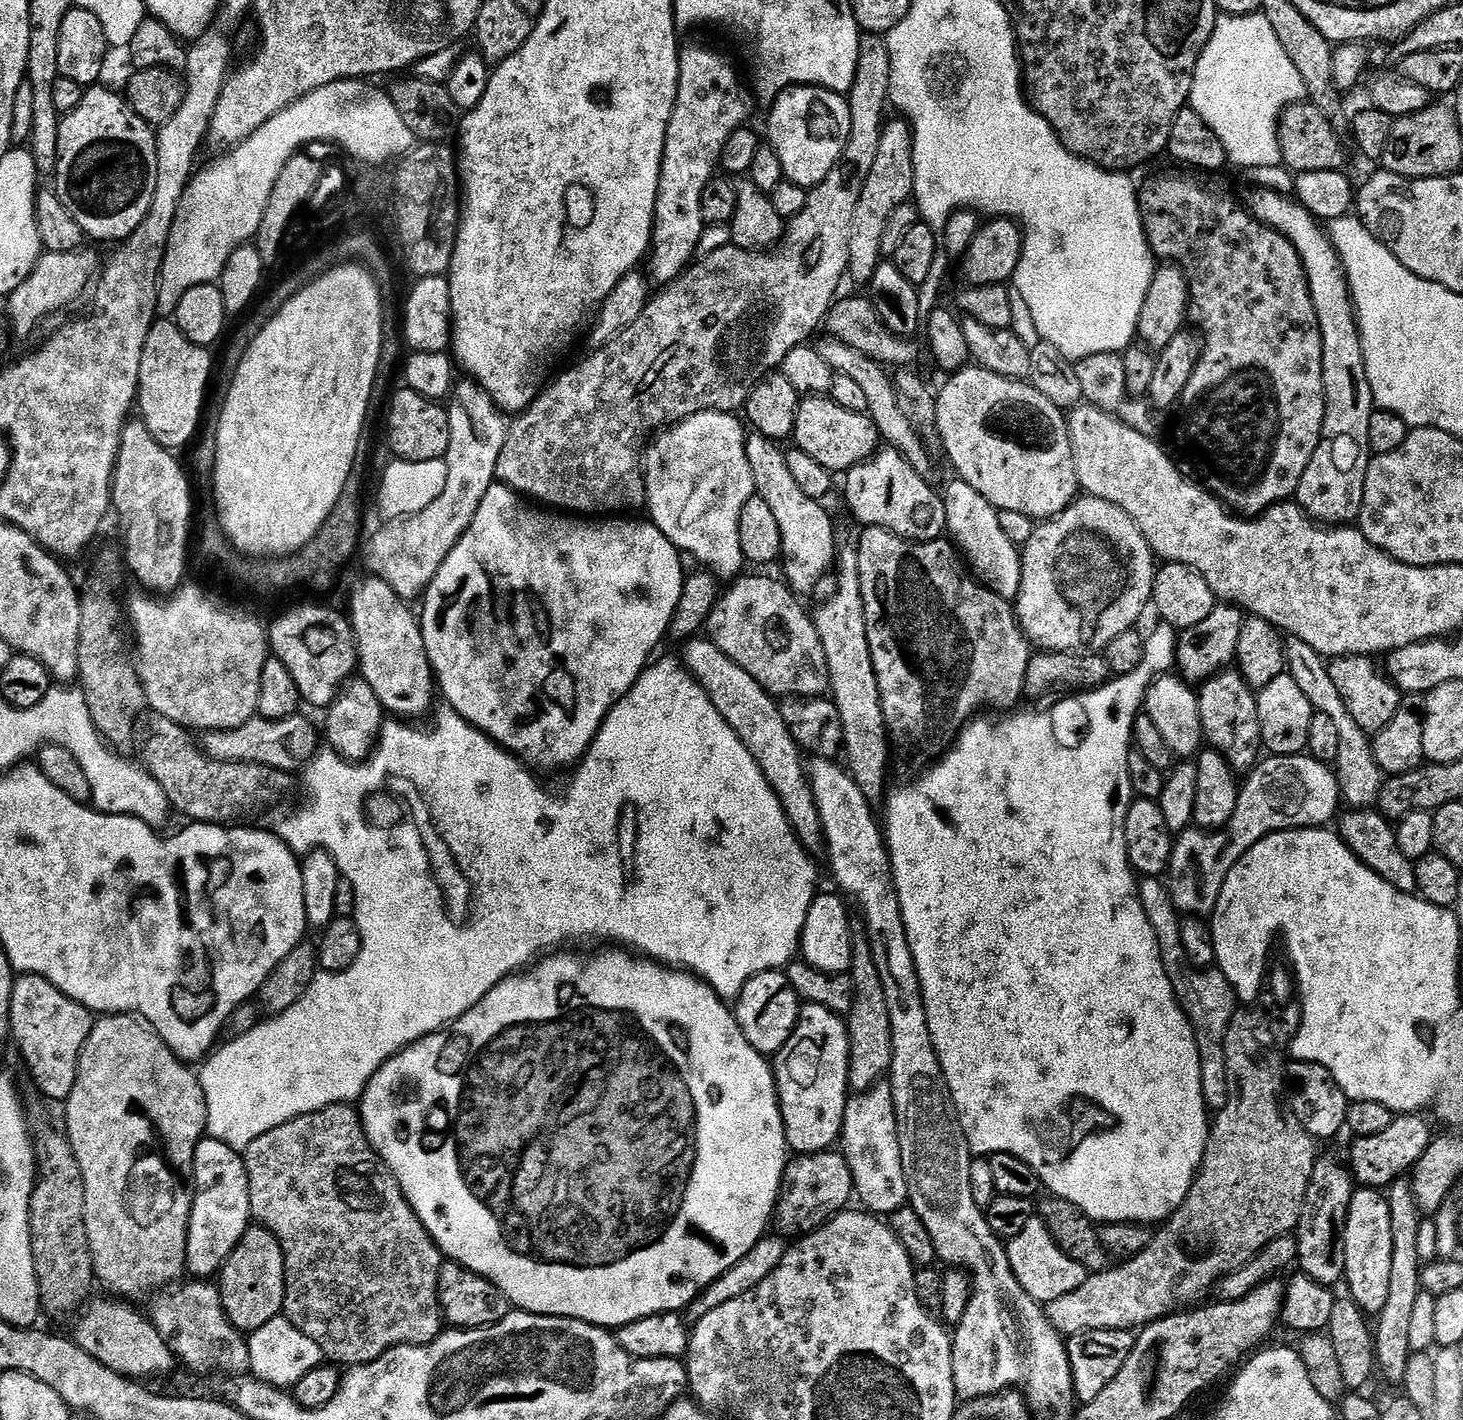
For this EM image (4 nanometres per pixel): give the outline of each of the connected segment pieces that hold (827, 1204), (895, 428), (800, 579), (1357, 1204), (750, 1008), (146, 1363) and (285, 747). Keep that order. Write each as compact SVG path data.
M816 1150L811 1154L797 1156L800 1156L797 1160L795 1157L788 1161L784 1170L784 1186L776 1202L774 1224L781 1228L781 1233L810 1233L836 1213L847 1209L851 1205L848 1203L854 1200L855 1175L843 1153L836 1150Z
M831 334L825 335L825 340L817 339L813 348L816 353L825 359L835 373L853 377L854 382L865 391L868 415L875 422L881 437L900 453L917 470L918 473L929 475L932 468L932 460L928 456L927 448L921 440L916 438L917 429L911 420L911 417L902 409L902 400L899 395L899 389L894 380L888 376L889 371L881 364L877 363L870 356L864 355L854 347L840 341Z
M753 434L745 439L744 445L750 470L756 476L757 493L778 518L778 528L782 534L782 565L788 575L787 583L797 593L808 592L815 586L816 580L822 579L824 572L831 573L837 563L836 528L823 508L825 505L804 494L798 482L794 482L785 449L777 441L769 436Z
M1367 1186L1355 1191L1349 1206L1343 1238L1346 1252L1344 1272L1346 1284L1353 1288L1351 1289L1353 1293L1366 1292L1365 1311L1378 1314L1388 1298L1394 1250L1391 1207L1383 1191Z
M777 970L750 978L734 1004L734 1015L742 1034L750 1042L750 1046L754 1046L754 1050L758 1050L765 1058L780 1052L782 1046L786 1046L802 1015L802 997L796 991L793 981L784 975L783 971Z
M93 1299L87 1305L88 1313L76 1324L74 1339L78 1346L82 1346L82 1350L86 1350L86 1354L98 1358L102 1366L129 1378L164 1376L172 1367L177 1367L178 1361L172 1355L170 1346L164 1341L162 1334L158 1334L158 1330L145 1313L143 1316L136 1306L123 1299L107 1299Z
M304 714L287 716L281 720L267 720L255 715L237 728L205 732L202 747L213 760L238 760L243 764L264 764L273 770L291 770L303 766L316 755L316 728Z

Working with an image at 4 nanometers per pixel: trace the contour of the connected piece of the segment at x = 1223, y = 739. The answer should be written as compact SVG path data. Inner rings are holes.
M1221 670L1199 685L1198 695L1203 739L1223 754L1236 773L1248 774L1262 756L1262 726L1258 722L1256 692L1239 670Z

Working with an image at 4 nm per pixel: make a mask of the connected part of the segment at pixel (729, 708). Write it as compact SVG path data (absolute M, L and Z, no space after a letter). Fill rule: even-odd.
M692 638L683 648L683 663L697 682L708 691L708 697L712 699L722 718L726 718L728 725L740 735L740 741L750 749L752 757L760 763L760 769L776 791L800 843L809 853L816 854L816 851L821 851L825 847L825 836L821 829L816 796L809 784L806 760L800 757L802 748L783 721L779 703L773 699L767 688L763 688L741 664L731 660L711 638Z

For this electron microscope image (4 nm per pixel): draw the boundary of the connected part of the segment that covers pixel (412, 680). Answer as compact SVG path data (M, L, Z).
M367 579L352 592L356 605L352 608L350 623L356 639L359 675L370 682L385 713L396 718L416 718L412 716L431 713L432 695L437 695L438 685L426 654L421 621L417 613L415 616L408 609L411 608L409 601L401 598L389 584Z

